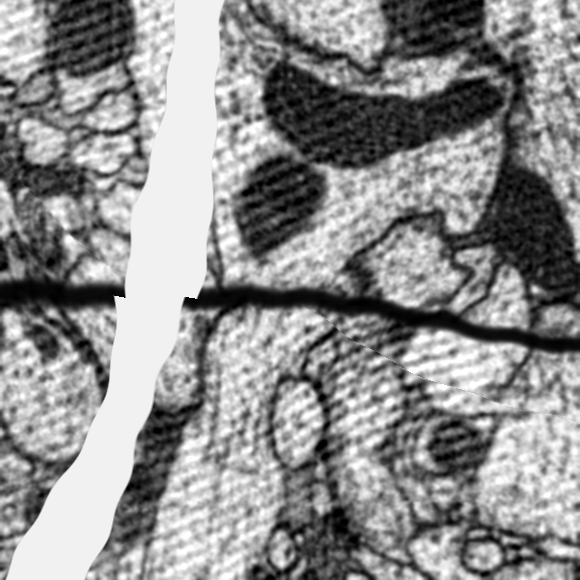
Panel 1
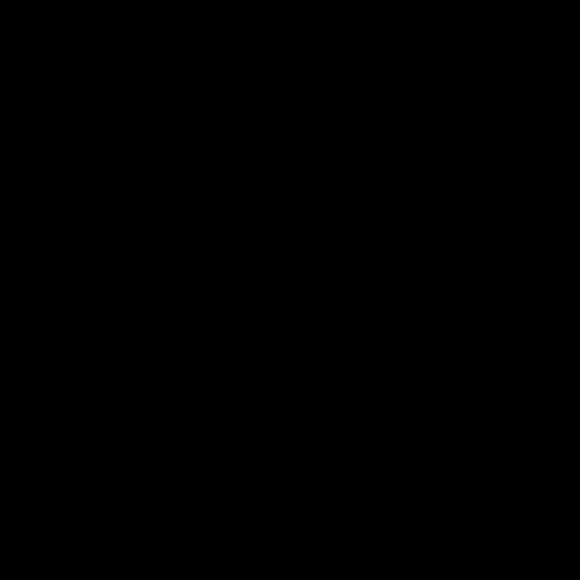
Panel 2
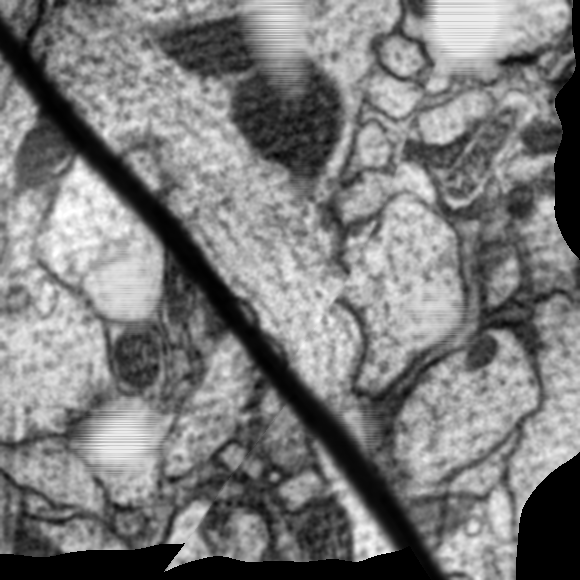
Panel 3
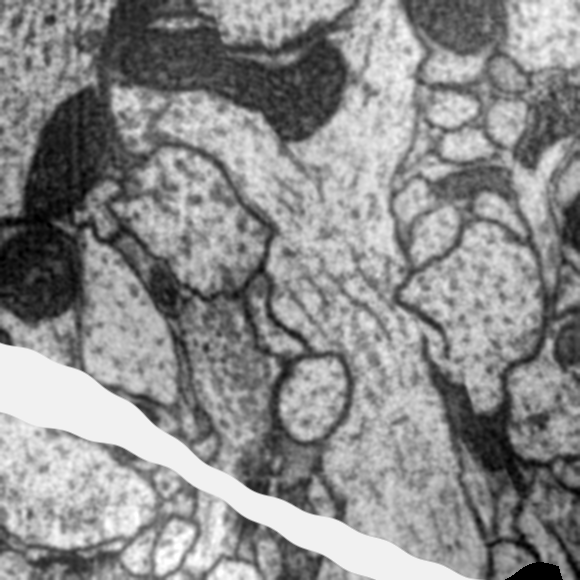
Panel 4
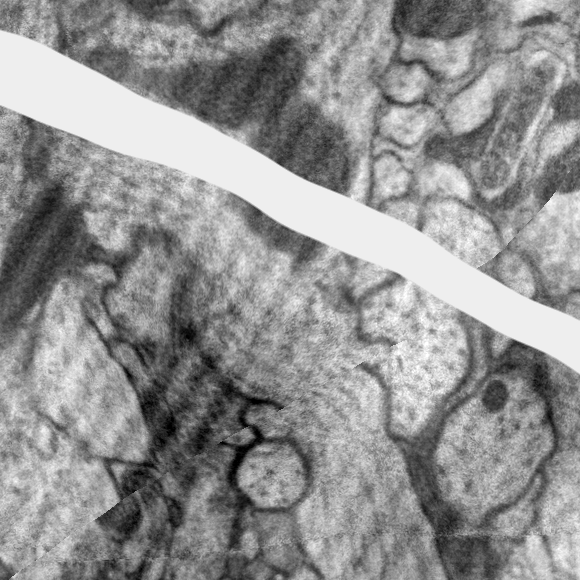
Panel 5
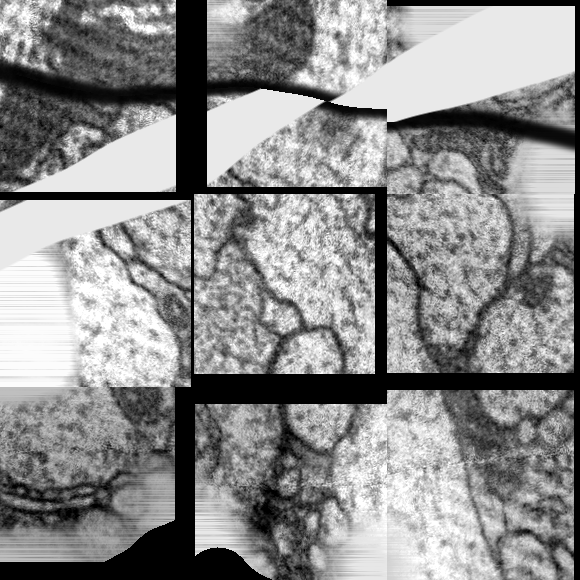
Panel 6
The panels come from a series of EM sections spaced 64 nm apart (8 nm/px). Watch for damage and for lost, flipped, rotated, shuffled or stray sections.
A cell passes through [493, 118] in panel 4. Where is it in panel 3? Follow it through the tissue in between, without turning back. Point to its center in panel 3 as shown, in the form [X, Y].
[440, 126]

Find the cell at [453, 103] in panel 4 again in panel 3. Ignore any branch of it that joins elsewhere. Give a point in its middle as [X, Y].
[401, 57]

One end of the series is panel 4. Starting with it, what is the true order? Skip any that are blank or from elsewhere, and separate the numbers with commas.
4, 6, 1, 5, 3

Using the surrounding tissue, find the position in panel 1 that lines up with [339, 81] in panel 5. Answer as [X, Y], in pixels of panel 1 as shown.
[233, 115]

